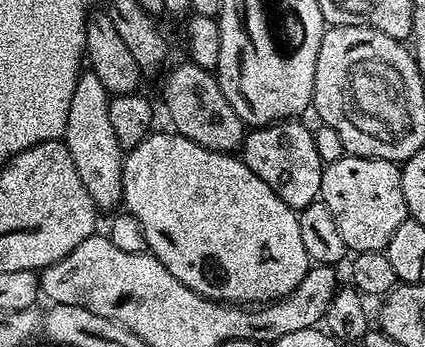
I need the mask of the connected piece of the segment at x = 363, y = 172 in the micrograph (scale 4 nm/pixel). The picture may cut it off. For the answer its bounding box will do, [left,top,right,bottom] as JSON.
[319,154,409,253]

